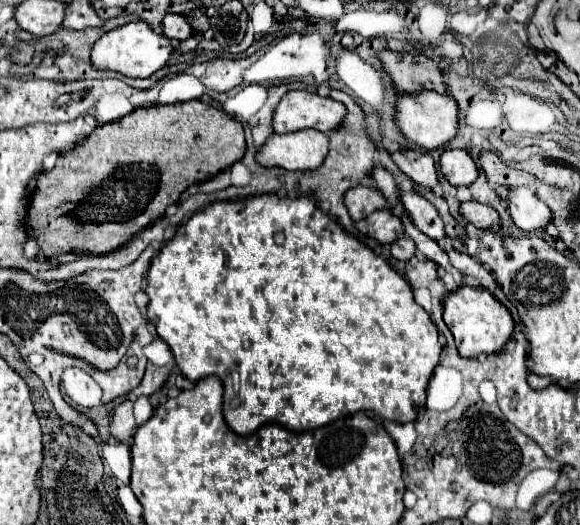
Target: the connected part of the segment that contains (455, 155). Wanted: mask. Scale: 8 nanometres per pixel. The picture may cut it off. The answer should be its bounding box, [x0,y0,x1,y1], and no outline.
[439,148,479,186]

